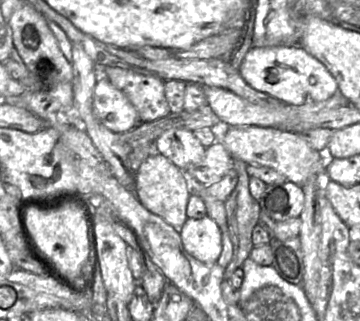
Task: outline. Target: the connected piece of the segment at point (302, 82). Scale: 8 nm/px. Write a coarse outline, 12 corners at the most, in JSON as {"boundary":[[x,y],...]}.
{"boundary":[[297,45],[251,48],[238,70],[287,104],[338,92],[327,68]]}

